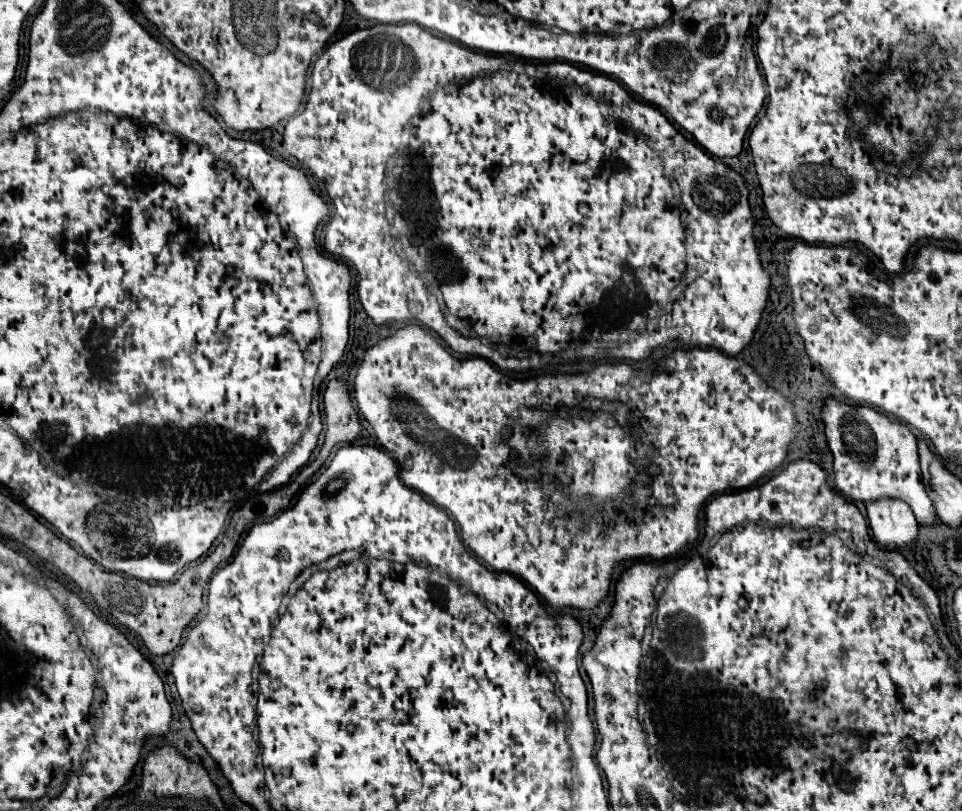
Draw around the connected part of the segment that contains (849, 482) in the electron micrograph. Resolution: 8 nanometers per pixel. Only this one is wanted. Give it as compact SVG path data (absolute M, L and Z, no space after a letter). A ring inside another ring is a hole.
M828 400L822 410L828 446L834 456L834 488L852 502L874 502L884 498L898 498L906 502L918 524L924 528L938 524L934 502L922 484L916 436L894 418L882 416L868 406L846 406Z

